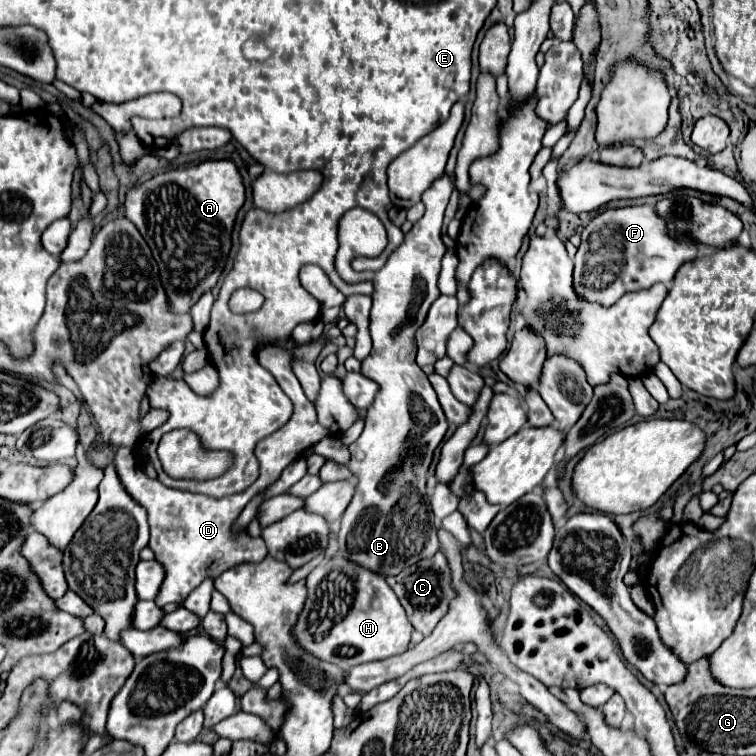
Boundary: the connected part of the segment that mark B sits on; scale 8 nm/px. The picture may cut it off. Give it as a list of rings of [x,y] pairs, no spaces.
[[[442,175],[424,195],[422,203],[426,207],[424,217],[410,229],[406,235],[404,243],[388,257],[386,265],[380,271],[354,271],[352,260],[357,256],[373,258],[379,256],[388,244],[386,229],[382,221],[366,211],[366,209],[350,209],[344,213],[340,219],[338,227],[338,241],[340,249],[336,255],[336,271],[340,277],[349,283],[359,283],[362,281],[372,281],[374,283],[374,293],[372,293],[372,311],[370,311],[370,333],[374,347],[370,355],[362,361],[362,373],[370,379],[374,379],[380,385],[380,393],[376,395],[374,403],[366,411],[366,421],[364,421],[364,431],[362,435],[348,447],[352,453],[352,459],[348,463],[350,471],[358,477],[356,485],[356,495],[348,509],[342,515],[340,531],[338,531],[338,553],[344,555],[344,559],[368,567],[368,571],[378,573],[382,577],[388,575],[398,575],[404,567],[410,567],[412,563],[432,557],[438,551],[438,529],[434,525],[434,515],[428,505],[426,497],[426,477],[428,477],[428,467],[432,463],[434,449],[442,441],[448,421],[444,417],[444,411],[438,403],[438,397],[424,375],[424,371],[416,365],[416,343],[414,343],[414,333],[418,327],[424,323],[428,307],[434,303],[434,299],[440,295],[436,281],[440,273],[440,261],[444,257],[446,245],[442,243],[442,219],[444,219],[444,209],[448,205],[450,193],[454,189],[454,181],[448,175]]]

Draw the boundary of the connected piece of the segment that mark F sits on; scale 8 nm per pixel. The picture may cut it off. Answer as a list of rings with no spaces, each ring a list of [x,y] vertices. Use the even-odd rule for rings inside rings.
[[[622,207],[608,209],[594,217],[582,231],[582,245],[574,257],[574,289],[588,301],[598,301],[602,305],[616,303],[624,293],[648,289],[654,283],[672,283],[674,273],[684,261],[696,259],[700,243],[696,239],[676,239],[668,233],[668,223],[664,217],[656,215],[654,207]]]

